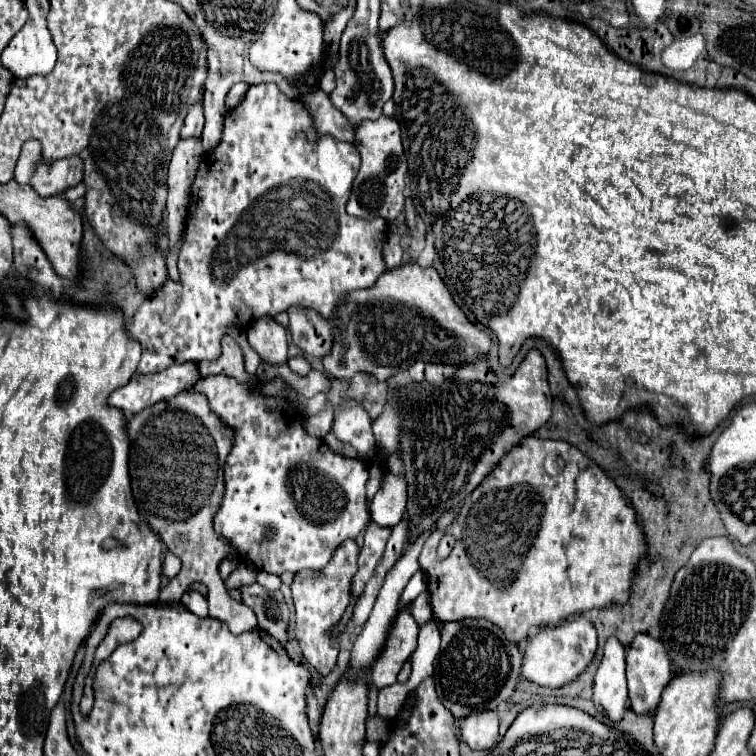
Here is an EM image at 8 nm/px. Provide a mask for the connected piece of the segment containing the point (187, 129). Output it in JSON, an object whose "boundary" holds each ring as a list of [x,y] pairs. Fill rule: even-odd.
{"boundary":[[[202,101],[194,103],[188,107],[188,115],[184,119],[182,125],[182,133],[200,133],[204,127],[204,109],[202,109]]]}

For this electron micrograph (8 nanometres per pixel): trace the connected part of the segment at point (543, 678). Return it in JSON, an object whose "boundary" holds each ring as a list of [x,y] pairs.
{"boundary":[[[576,617],[572,621],[564,621],[556,627],[540,629],[532,641],[528,641],[524,663],[522,663],[522,677],[536,683],[536,685],[550,685],[562,687],[574,681],[592,661],[596,651],[596,629],[586,617]]]}

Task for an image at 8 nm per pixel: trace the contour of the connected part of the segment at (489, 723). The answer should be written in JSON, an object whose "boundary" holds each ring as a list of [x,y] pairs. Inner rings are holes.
{"boundary":[[[482,711],[474,713],[460,721],[460,741],[466,741],[470,749],[490,749],[496,745],[498,739],[498,713],[496,711]]]}

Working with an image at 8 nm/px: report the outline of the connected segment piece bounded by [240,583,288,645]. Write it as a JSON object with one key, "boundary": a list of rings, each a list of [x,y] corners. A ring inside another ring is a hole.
{"boundary":[[[258,583],[242,585],[242,603],[250,607],[258,617],[258,627],[268,631],[274,639],[286,645],[286,625],[288,625],[288,607],[280,591],[268,591]]]}

